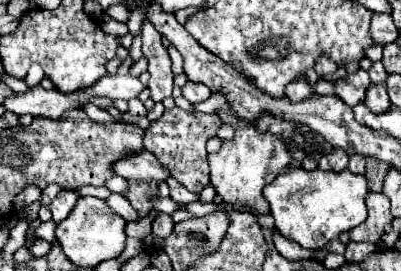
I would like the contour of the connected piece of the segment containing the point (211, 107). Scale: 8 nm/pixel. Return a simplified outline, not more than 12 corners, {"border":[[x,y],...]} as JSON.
{"border":[[212,93],[207,100],[194,104],[194,110],[213,114],[222,110],[233,113],[220,93]]}

